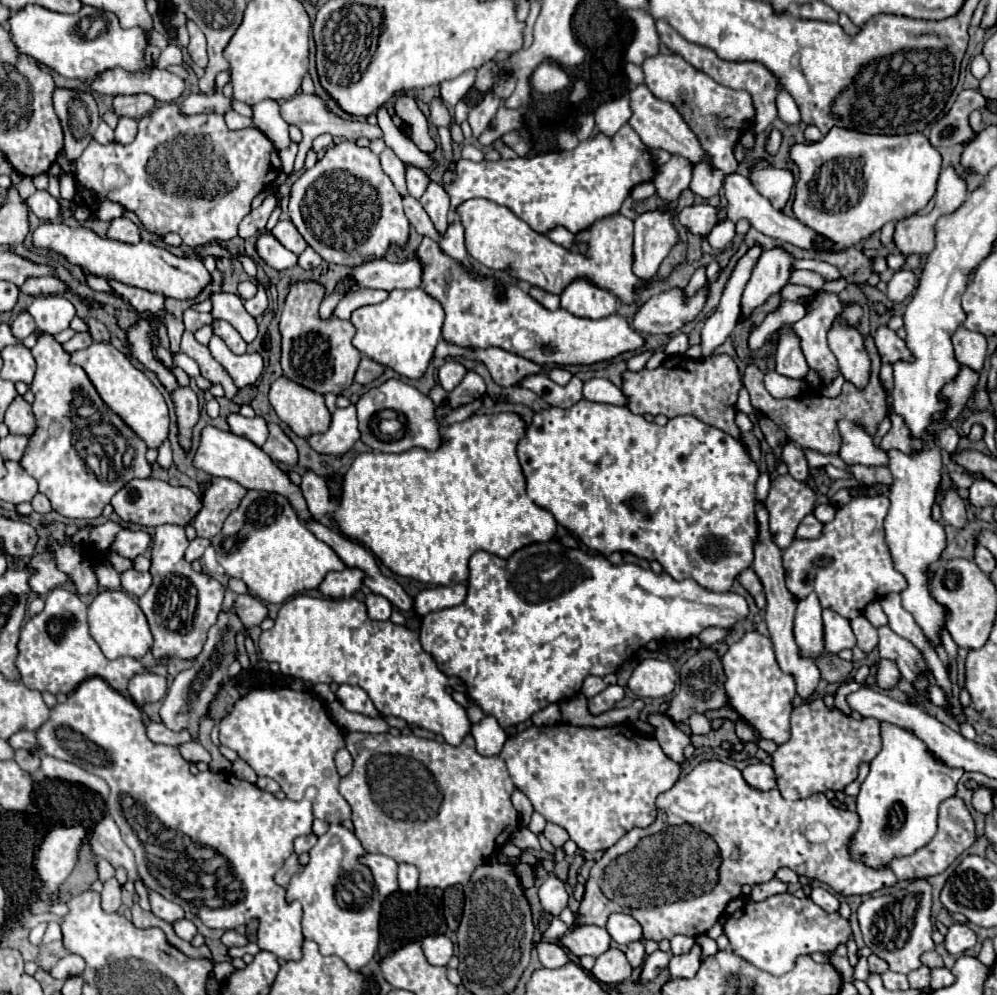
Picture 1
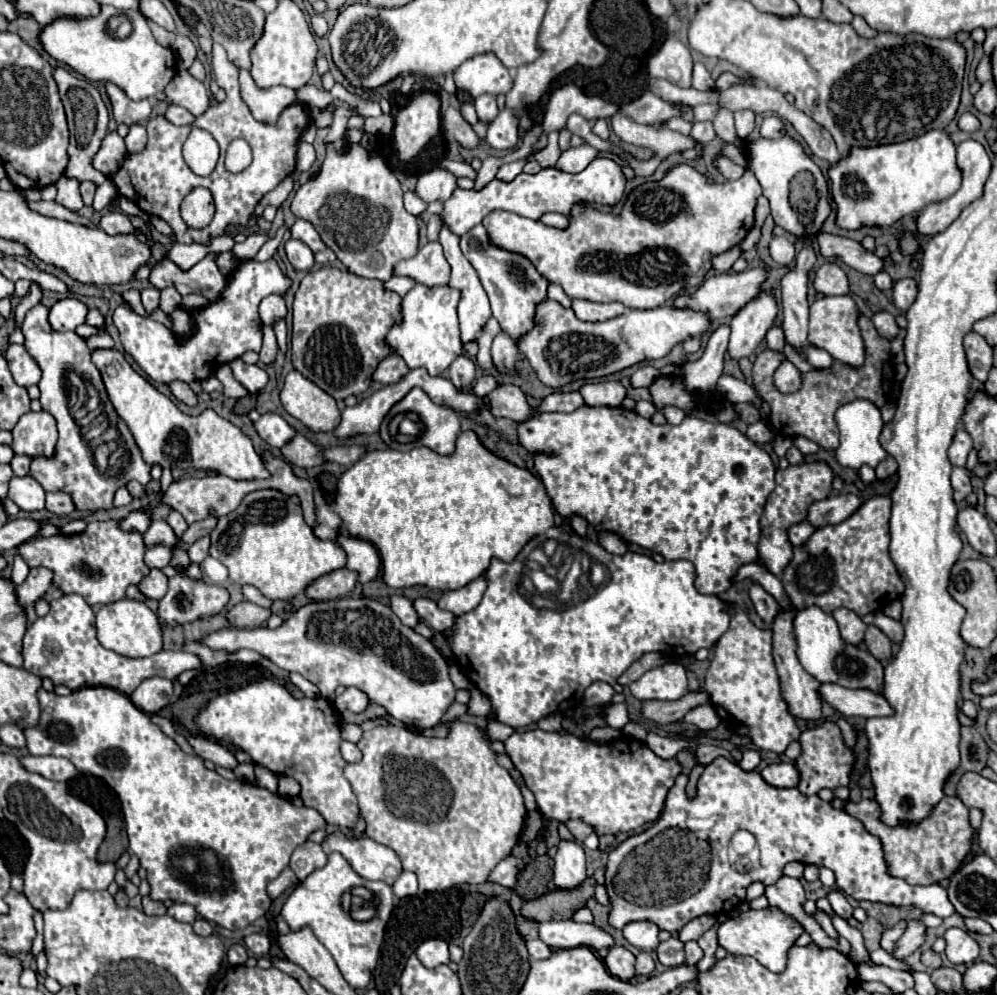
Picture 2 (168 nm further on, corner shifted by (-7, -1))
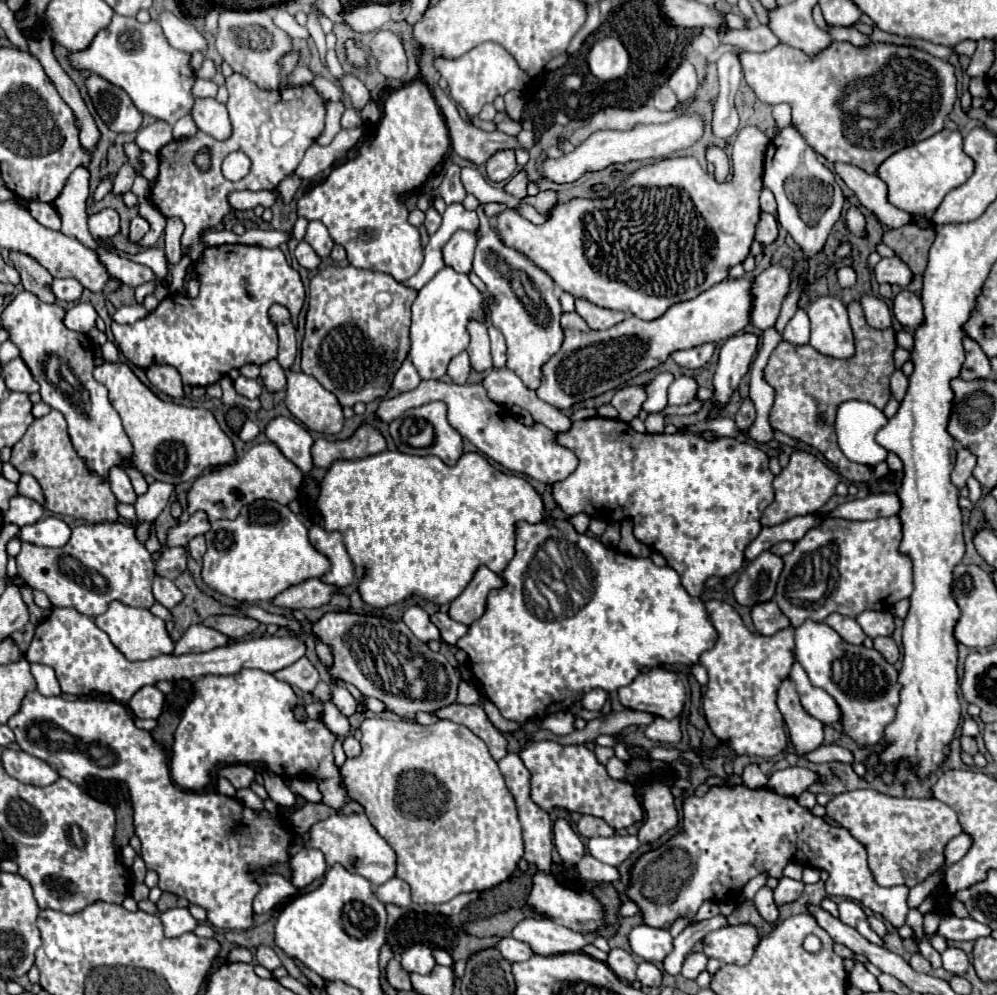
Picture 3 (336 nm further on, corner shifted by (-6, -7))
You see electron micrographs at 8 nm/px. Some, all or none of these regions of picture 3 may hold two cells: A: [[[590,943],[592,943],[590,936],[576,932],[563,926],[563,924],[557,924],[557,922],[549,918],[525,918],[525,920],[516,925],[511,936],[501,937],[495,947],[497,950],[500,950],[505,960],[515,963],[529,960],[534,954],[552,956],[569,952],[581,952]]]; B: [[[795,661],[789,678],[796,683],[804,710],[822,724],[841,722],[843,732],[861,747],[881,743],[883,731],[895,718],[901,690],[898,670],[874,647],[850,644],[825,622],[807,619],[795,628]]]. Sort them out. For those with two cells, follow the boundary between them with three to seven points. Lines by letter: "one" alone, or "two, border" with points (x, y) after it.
A: two, border (511, 936), (524, 941), (535, 953)
B: two, border (795, 660), (808, 680), (813, 685), (821, 687), (836, 702), (841, 711), (841, 721)

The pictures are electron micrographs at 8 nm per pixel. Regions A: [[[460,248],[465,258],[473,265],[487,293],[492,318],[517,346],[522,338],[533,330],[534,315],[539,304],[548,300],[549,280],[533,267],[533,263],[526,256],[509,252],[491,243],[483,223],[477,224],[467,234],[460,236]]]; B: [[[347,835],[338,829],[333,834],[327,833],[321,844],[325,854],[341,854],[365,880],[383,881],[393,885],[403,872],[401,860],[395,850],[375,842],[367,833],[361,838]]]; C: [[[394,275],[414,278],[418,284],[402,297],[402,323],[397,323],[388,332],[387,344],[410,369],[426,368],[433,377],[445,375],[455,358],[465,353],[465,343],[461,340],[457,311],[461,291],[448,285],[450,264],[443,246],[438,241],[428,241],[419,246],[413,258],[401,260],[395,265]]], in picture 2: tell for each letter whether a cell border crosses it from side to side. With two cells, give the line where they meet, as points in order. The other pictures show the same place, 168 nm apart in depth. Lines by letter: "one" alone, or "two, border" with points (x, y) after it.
A: one
B: one
C: two, border (418, 284), (429, 286), (447, 285)

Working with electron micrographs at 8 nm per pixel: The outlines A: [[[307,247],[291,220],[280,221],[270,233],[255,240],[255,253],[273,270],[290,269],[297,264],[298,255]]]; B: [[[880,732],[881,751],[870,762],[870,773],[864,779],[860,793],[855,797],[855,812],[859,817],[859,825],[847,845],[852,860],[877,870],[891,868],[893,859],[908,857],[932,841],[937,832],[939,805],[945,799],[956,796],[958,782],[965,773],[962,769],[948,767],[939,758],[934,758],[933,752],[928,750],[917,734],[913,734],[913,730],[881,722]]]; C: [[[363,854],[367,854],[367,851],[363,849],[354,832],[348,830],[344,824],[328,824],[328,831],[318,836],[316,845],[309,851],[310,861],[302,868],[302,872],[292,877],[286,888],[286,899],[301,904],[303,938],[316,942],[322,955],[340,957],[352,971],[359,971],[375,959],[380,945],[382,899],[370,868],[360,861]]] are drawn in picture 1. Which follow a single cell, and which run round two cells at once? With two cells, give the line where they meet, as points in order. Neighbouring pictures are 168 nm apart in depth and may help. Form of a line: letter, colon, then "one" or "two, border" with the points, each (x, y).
A: two, border (269, 233), (283, 245), (297, 256)
B: one
C: one

